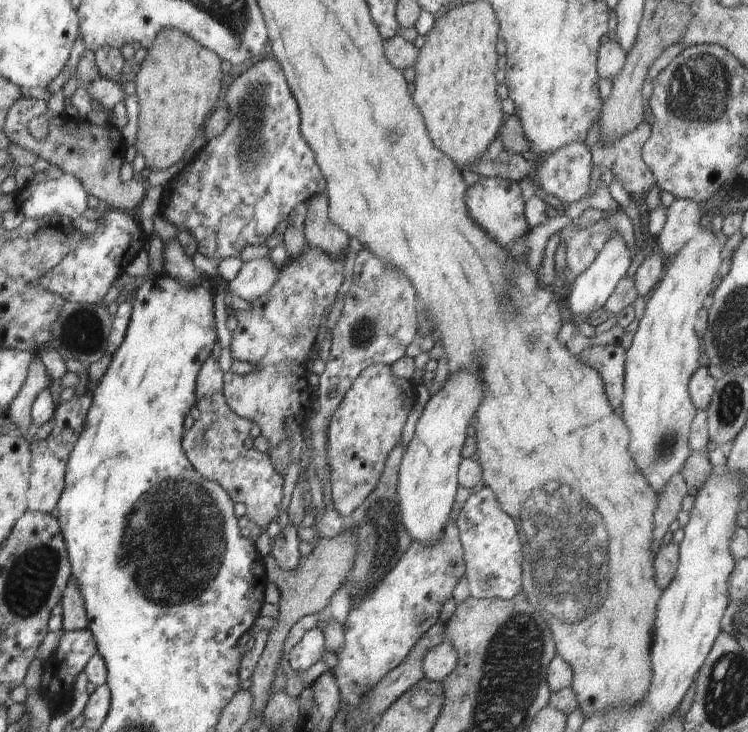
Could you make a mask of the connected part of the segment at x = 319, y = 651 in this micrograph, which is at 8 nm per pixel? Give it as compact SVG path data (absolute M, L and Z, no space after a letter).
M315 627L306 631L300 642L288 652L287 663L296 672L306 672L310 666L321 660L325 651L323 631Z

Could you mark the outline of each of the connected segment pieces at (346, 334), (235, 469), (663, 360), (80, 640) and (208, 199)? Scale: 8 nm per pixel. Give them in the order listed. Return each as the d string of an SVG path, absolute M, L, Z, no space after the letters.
M362 246L356 254L354 278L344 296L342 314L330 332L332 346L329 359L325 371L319 376L317 397L320 408L313 416L312 460L322 488L330 479L330 465L326 460L326 432L332 415L338 410L354 380L365 368L378 363L391 367L394 362L406 355L406 348L412 342L417 342L420 310L422 304L418 304L418 298L414 296L414 290L410 282L404 278L404 274Z
M208 356L208 360L202 364L194 392L200 416L190 430L185 432L182 440L186 458L202 478L214 481L224 488L233 503L244 504L245 515L253 524L259 527L268 526L279 516L280 510L283 509L281 506L285 505L282 502L284 477L276 474L265 452L244 446L254 422L242 420L241 416L230 410L224 398L223 371L212 356Z
M707 219L703 221L694 238L688 240L686 246L682 246L680 252L666 262L667 270L658 280L658 285L652 288L652 296L646 303L645 313L639 321L632 346L626 350L621 419L630 433L630 454L638 470L650 484L650 488L654 488L656 497L660 496L662 488L674 474L681 474L685 460L692 454L689 447L689 434L697 408L692 402L688 383L694 372L701 367L698 360L702 354L702 344L695 333L695 325L703 309L704 299L709 293L712 294L716 287L718 270L723 259L721 251L726 240L726 234L723 232L715 234L710 222Z
M88 628L64 631L58 648L43 664L43 673L41 675L41 693L53 707L71 705L70 692L72 692L74 682L76 682L76 676L84 670L87 662L96 654L96 642L94 636L92 636L92 632Z
M262 60L254 63L250 70L242 72L240 78L233 80L228 88L226 88L223 102L226 104L226 108L230 110L230 128L224 130L224 134L220 134L218 138L212 138L206 148L202 148L198 155L192 157L192 160L188 164L184 165L184 168L174 176L166 185L163 186L163 192L160 197L159 214L168 220L174 228L180 230L188 230L190 234L194 235L195 251L202 256L206 256L208 260L211 260L214 265L218 264L220 260L224 258L238 258L240 252L244 246L258 246L259 244L266 244L266 240L274 234L274 229L282 222L286 220L290 212L294 210L294 207L298 206L301 202L308 201L310 196L316 196L320 192L326 192L326 182L324 182L324 176L318 168L318 164L314 162L314 154L312 150L308 148L308 144L304 142L304 138L300 136L300 118L298 118L298 106L296 106L296 100L284 80L284 74L282 74L282 68L278 66L278 62L274 60Z

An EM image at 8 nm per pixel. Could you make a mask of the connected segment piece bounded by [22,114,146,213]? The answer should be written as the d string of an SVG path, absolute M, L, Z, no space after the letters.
M59 115L56 120L50 120L46 140L38 140L36 146L22 144L26 150L39 159L45 160L50 166L57 166L64 173L77 178L86 192L100 200L102 208L112 208L121 211L135 212L146 197L146 184L143 182L123 182L120 179L120 167L129 157L121 129L115 125L93 125L86 119Z

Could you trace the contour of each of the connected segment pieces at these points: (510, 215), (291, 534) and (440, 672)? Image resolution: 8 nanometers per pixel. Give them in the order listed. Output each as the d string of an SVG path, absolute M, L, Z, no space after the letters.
M481 177L473 186L468 186L465 194L466 206L476 224L502 248L510 248L516 238L520 238L530 228L524 216L525 199L519 183L498 177Z
M287 526L281 533L275 537L274 545L271 548L271 554L280 570L296 570L300 562L300 542L299 530Z
M442 641L426 653L422 670L428 680L441 681L456 668L457 662L456 648L450 642Z

